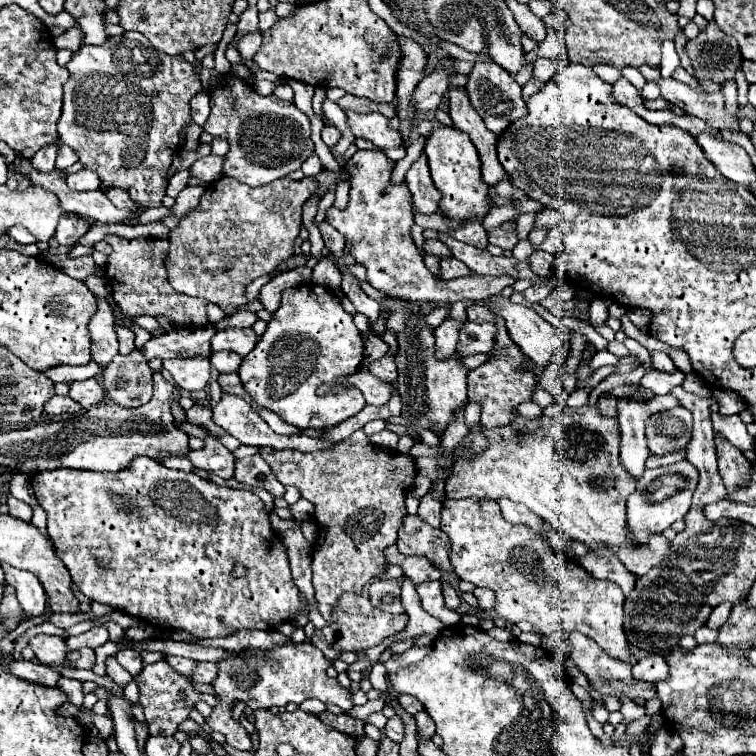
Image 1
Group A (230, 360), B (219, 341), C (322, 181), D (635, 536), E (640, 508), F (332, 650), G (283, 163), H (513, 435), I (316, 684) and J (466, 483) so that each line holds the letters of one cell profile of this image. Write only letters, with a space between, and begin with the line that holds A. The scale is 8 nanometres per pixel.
A
B
C
D E
F
G
H J
I

